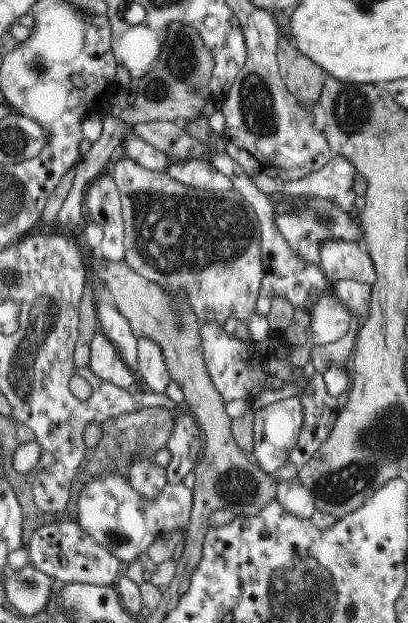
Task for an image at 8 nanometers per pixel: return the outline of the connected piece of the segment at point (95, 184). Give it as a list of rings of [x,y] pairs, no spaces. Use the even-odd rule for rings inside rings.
[[[106,169],[101,176],[97,176],[92,182],[89,192],[86,194],[85,204],[88,208],[88,213],[91,220],[90,223],[99,225],[104,233],[103,239],[100,242],[98,253],[105,262],[121,263],[126,259],[126,251],[124,248],[125,227],[122,217],[121,197],[111,169]]]

